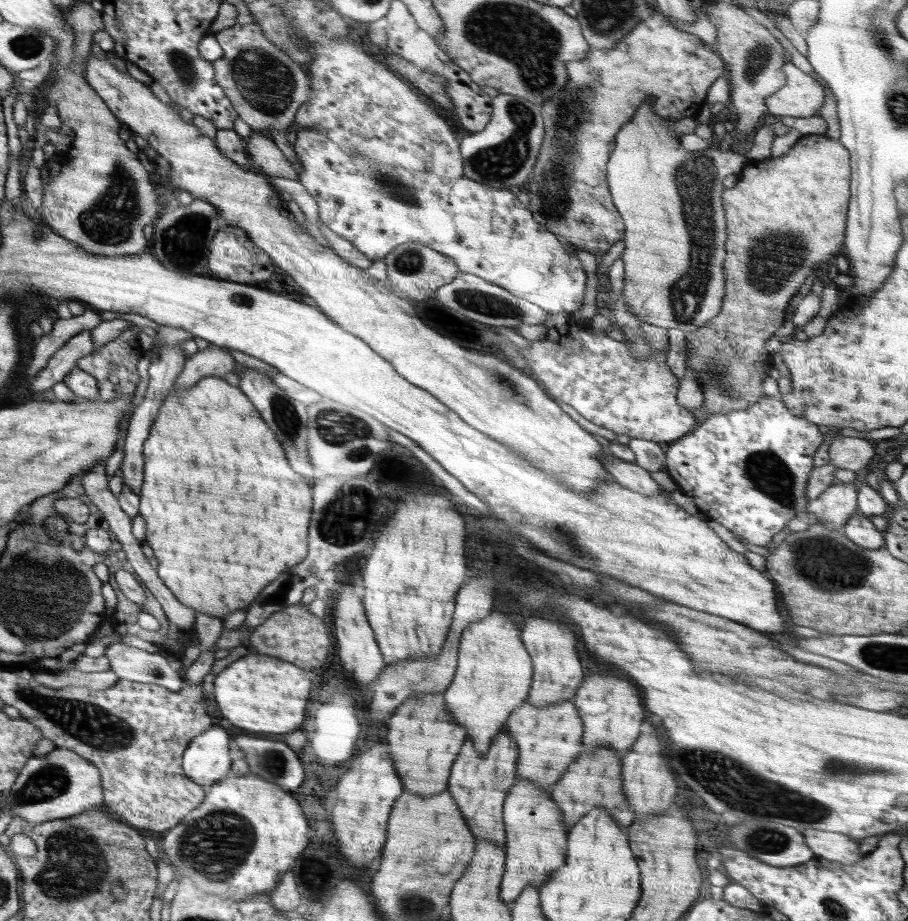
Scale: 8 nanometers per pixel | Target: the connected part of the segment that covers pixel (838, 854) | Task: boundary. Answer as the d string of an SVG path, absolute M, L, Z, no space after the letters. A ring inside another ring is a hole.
M804 829L801 833L813 854L826 860L852 865L865 856L859 850L859 843L850 836L816 829Z

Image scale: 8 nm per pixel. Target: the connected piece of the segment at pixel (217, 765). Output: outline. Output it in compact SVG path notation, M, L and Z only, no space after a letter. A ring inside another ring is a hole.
M213 725L191 740L183 753L182 769L194 783L210 788L231 772L230 734Z

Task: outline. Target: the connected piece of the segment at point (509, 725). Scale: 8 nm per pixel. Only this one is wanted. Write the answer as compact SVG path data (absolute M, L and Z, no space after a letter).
M570 699L544 707L536 707L524 701L514 710L514 714L508 717L505 724L504 729L507 734L515 739L519 747L516 782L526 778L534 785L550 790L550 787L563 777L567 767L583 749L582 717L578 715L578 709Z

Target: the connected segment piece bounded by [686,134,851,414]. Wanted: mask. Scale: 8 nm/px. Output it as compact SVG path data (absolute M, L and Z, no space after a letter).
M809 134L798 139L798 142L792 146L788 154L780 157L768 157L762 160L745 160L745 167L738 174L737 184L724 189L722 193L722 206L724 207L724 216L726 216L726 260L724 260L724 274L726 274L725 296L720 312L712 318L705 326L702 326L695 332L688 333L686 336L686 345L688 345L688 358L686 358L686 368L690 367L700 385L704 396L704 406L711 414L728 414L736 410L742 410L748 406L753 406L762 398L766 398L762 390L762 382L769 376L773 367L773 358L765 349L767 339L774 336L774 333L782 326L788 302L796 295L804 284L806 278L816 269L820 262L832 261L838 254L838 250L844 244L847 210L850 200L849 182L851 179L850 153L848 149L840 143L839 140L833 140L825 135Z

